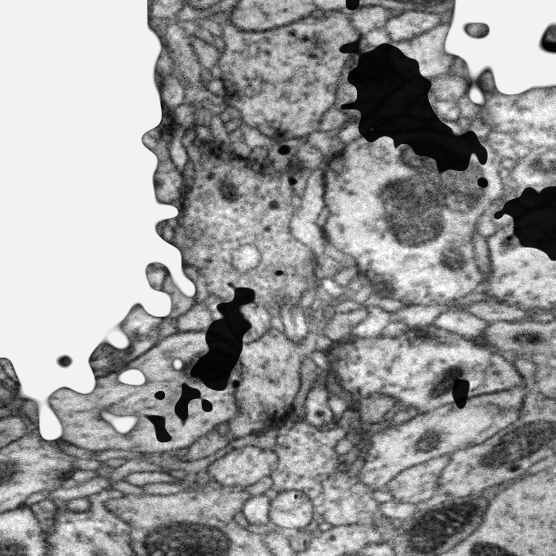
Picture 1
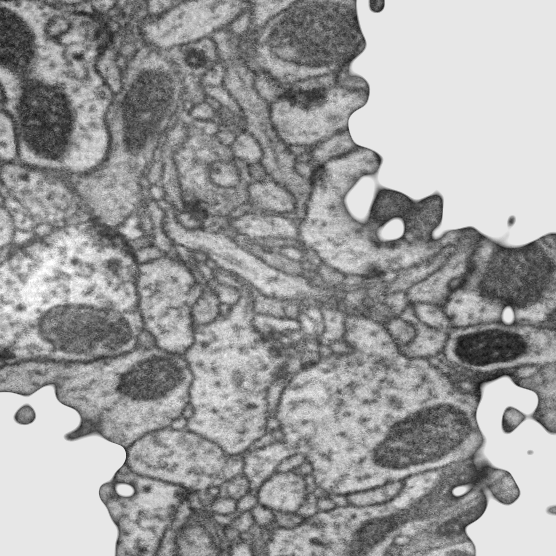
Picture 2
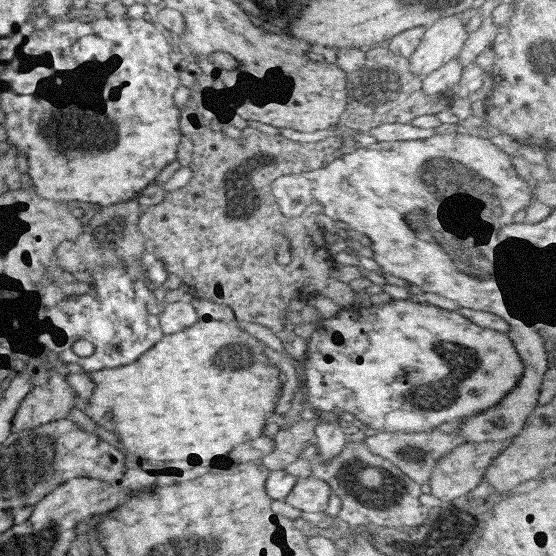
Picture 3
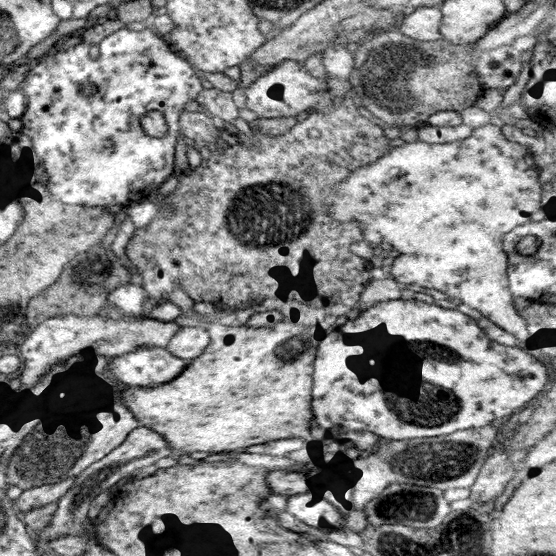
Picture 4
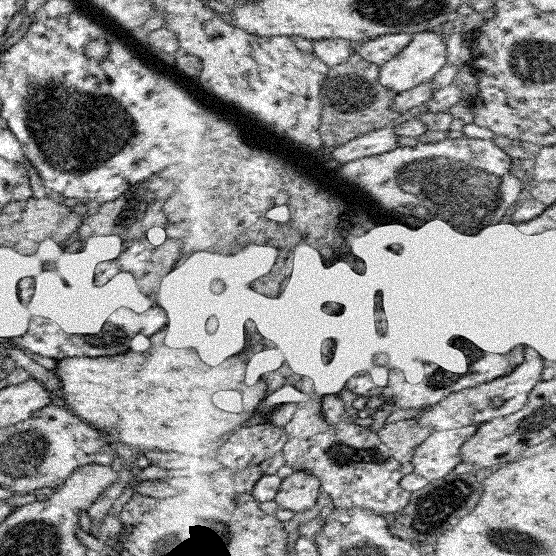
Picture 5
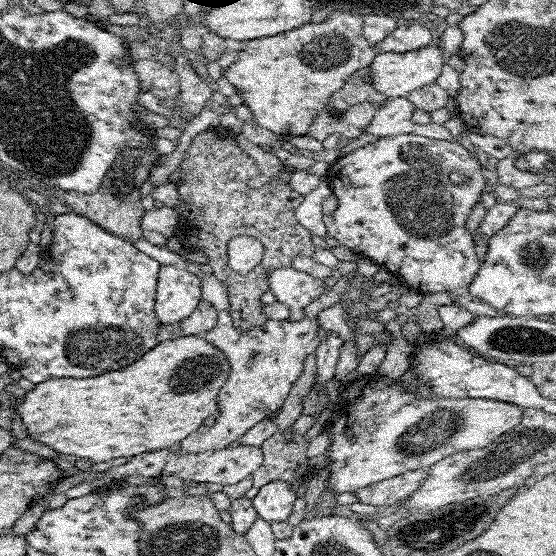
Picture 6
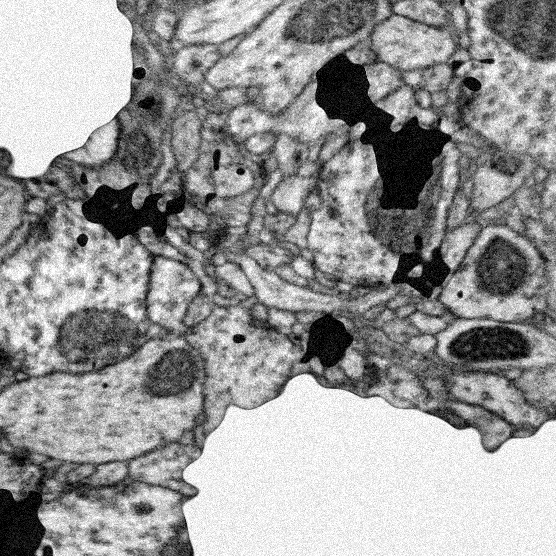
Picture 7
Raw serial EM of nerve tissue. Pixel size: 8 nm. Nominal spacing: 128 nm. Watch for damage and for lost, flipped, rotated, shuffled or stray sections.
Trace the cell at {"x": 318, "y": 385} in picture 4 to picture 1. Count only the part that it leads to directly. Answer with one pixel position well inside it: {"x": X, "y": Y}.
{"x": 426, "y": 368}

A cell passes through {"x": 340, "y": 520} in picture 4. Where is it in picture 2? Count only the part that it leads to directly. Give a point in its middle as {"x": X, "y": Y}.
{"x": 285, "y": 492}

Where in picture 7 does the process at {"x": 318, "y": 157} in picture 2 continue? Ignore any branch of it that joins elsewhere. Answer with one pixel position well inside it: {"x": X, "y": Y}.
{"x": 402, "y": 105}

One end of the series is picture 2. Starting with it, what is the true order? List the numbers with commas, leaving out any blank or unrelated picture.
2, 7, 6, 1, 5, 3, 4

